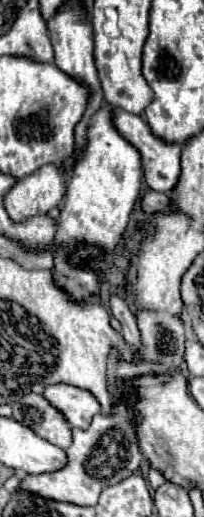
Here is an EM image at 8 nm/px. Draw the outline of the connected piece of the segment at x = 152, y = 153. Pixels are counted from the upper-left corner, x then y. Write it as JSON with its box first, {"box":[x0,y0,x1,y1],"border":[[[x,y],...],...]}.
{"box":[114,108,182,194],"border":[[[122,108],[116,110],[114,124],[116,124],[118,132],[120,132],[128,142],[132,142],[132,144],[138,148],[138,152],[142,154],[142,166],[144,166],[146,184],[148,184],[152,190],[156,190],[156,192],[166,192],[166,194],[170,194],[172,188],[176,188],[178,178],[180,178],[180,148],[182,148],[182,146],[176,144],[176,142],[166,142],[166,140],[158,138],[158,136],[150,130],[150,126],[148,126],[146,120],[142,120],[142,118],[136,116],[136,114],[130,114],[130,112],[122,110]]]}

